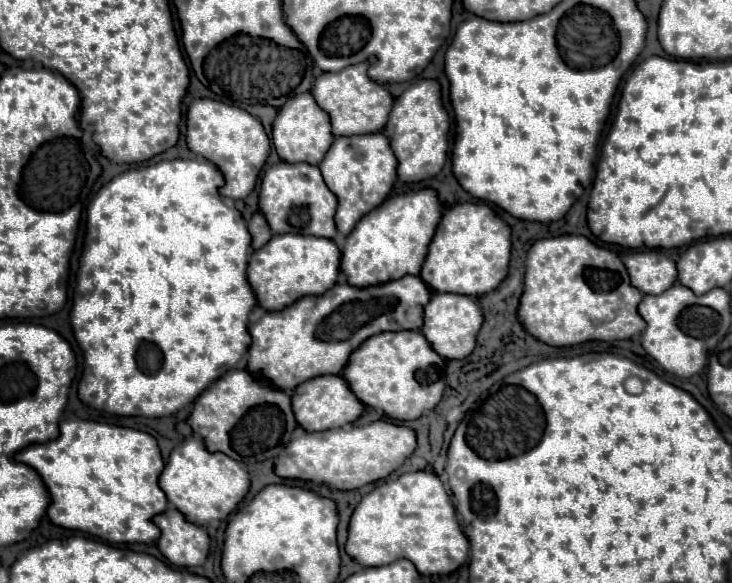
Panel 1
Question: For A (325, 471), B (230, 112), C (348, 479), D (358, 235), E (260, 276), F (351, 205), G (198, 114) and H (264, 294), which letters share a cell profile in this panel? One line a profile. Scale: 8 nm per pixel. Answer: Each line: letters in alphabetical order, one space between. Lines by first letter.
A C
B G
D
E H
F

